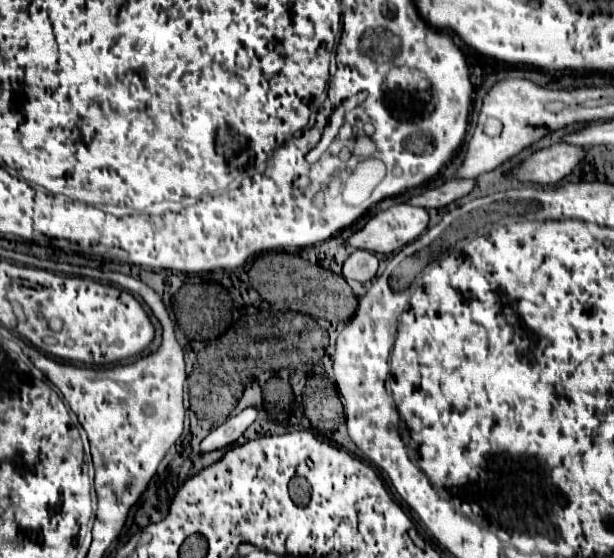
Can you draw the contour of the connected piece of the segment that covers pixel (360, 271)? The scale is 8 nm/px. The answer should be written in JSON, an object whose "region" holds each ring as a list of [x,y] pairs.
{"region":[[[355,251],[343,263],[343,277],[365,283],[371,277],[375,277],[377,269],[379,269],[379,259],[373,253],[369,253],[369,251]]]}

